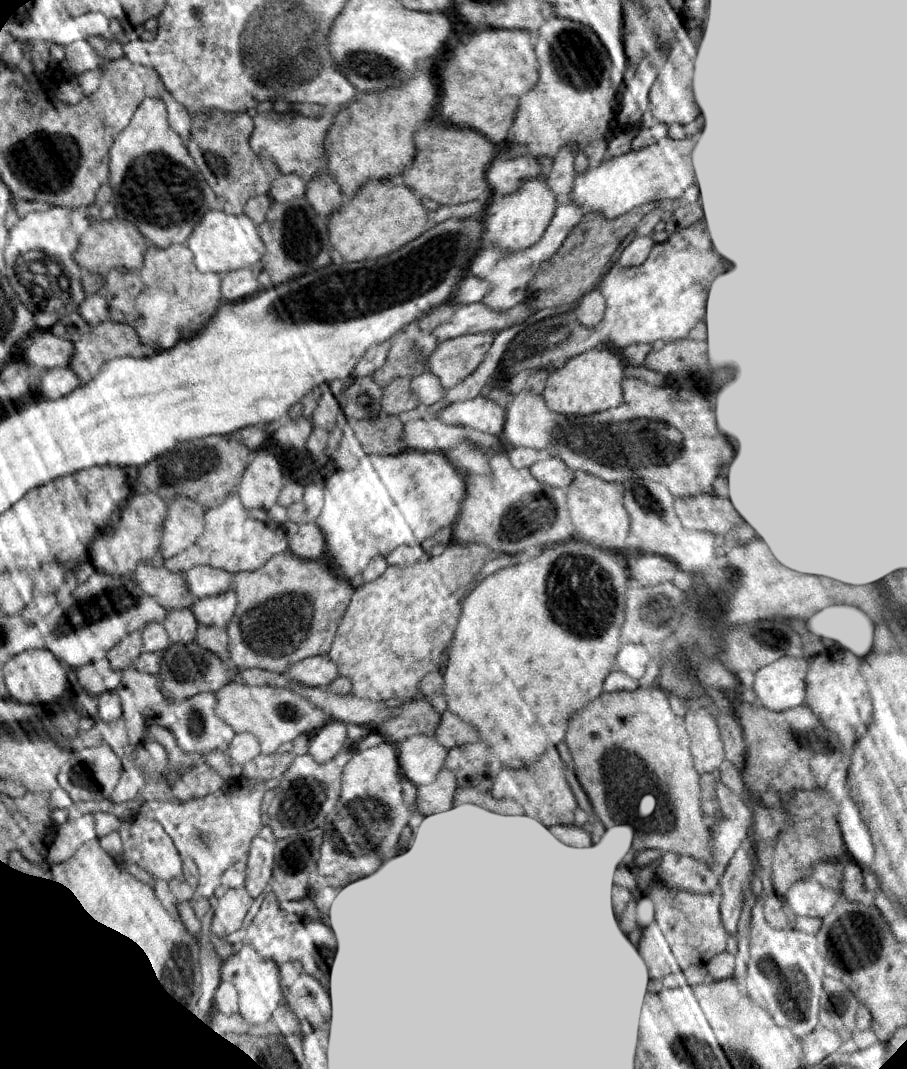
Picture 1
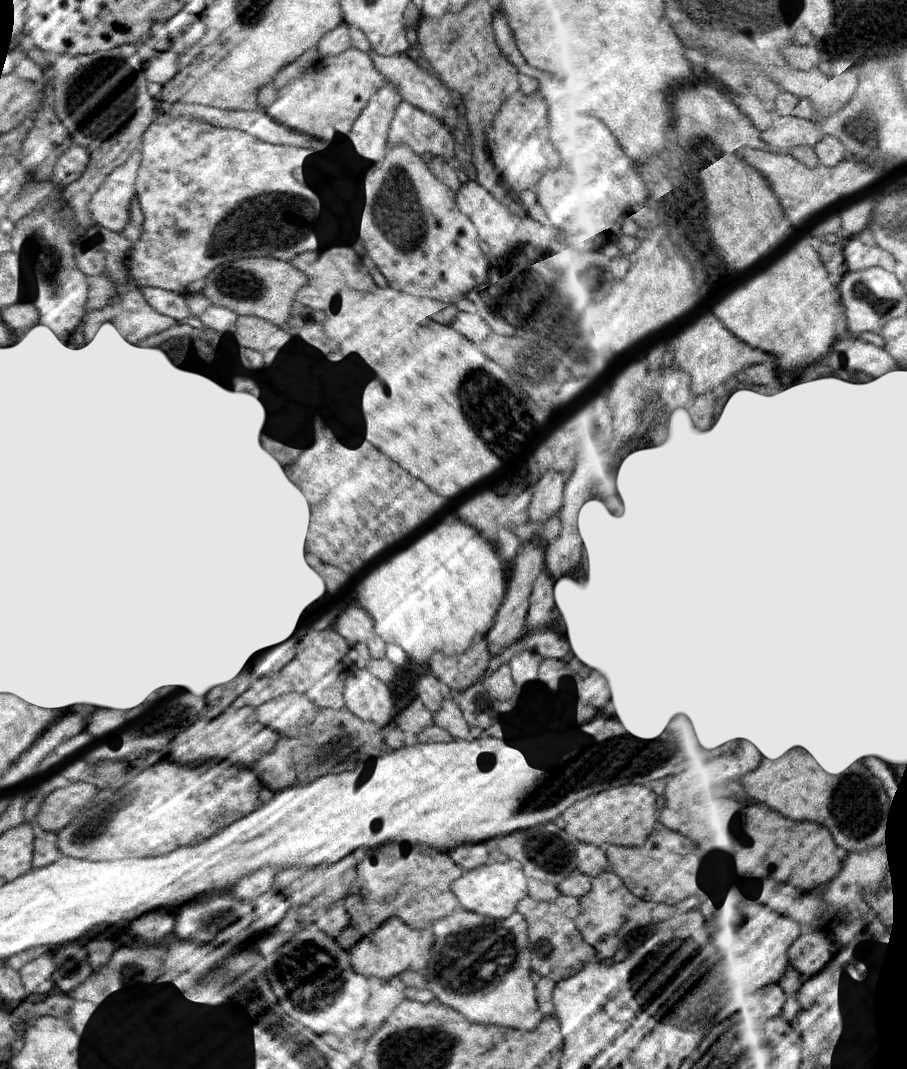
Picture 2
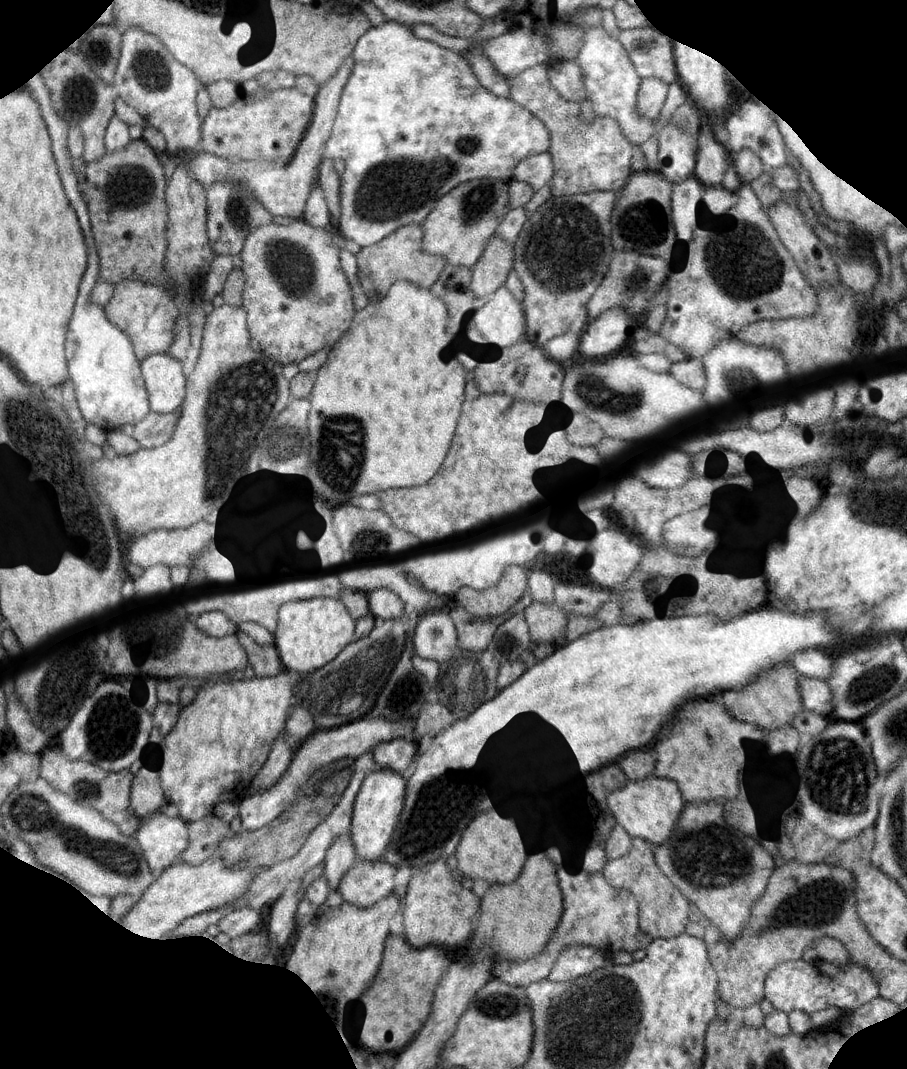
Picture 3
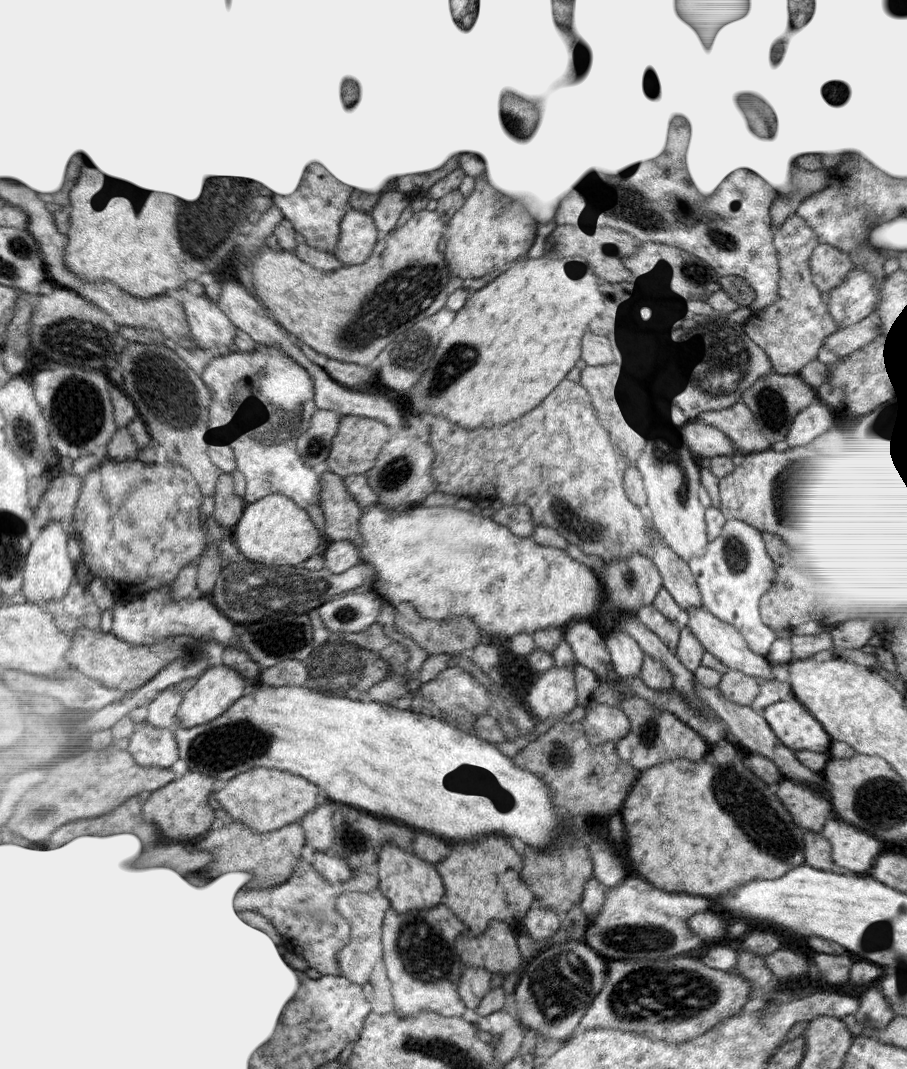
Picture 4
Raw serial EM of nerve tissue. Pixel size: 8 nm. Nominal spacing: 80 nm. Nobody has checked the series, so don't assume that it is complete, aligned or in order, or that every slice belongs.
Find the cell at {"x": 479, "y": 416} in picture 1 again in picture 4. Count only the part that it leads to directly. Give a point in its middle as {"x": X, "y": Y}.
{"x": 342, "y": 557}

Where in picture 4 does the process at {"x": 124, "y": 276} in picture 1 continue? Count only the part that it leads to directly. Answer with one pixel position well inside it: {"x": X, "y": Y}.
{"x": 486, "y": 881}

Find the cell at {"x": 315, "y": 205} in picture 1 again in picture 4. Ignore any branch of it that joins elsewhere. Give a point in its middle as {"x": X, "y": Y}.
{"x": 319, "y": 826}

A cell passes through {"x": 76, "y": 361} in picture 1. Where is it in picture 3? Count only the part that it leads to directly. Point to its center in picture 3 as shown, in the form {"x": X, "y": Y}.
{"x": 772, "y": 701}

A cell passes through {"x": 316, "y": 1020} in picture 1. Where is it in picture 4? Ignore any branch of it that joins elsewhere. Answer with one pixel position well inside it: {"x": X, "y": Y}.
{"x": 904, "y": 299}

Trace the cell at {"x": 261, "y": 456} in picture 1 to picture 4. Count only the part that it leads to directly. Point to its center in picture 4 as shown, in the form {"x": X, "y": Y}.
{"x": 556, "y": 693}

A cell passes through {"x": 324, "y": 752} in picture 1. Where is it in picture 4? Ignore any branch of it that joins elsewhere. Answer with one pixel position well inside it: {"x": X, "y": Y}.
{"x": 700, "y": 437}

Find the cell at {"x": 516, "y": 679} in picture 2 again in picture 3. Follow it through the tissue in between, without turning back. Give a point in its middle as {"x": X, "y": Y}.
{"x": 437, "y": 636}

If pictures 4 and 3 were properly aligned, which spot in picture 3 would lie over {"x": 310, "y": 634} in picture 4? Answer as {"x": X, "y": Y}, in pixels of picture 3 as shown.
{"x": 419, "y": 671}

